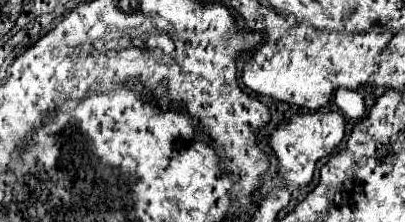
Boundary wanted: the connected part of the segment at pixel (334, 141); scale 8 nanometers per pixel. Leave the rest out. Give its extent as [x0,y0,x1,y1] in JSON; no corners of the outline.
[269,111,345,185]

